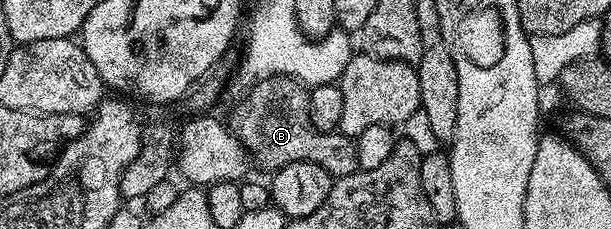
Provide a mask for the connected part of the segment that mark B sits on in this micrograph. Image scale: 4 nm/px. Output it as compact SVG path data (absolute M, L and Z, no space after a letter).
M288 75L259 79L247 95L250 96L246 104L235 109L228 123L234 136L244 145L247 155L267 173L289 163L320 165L335 179L343 179L359 170L358 148L351 136L312 127L312 117L308 117L310 92L297 79Z

